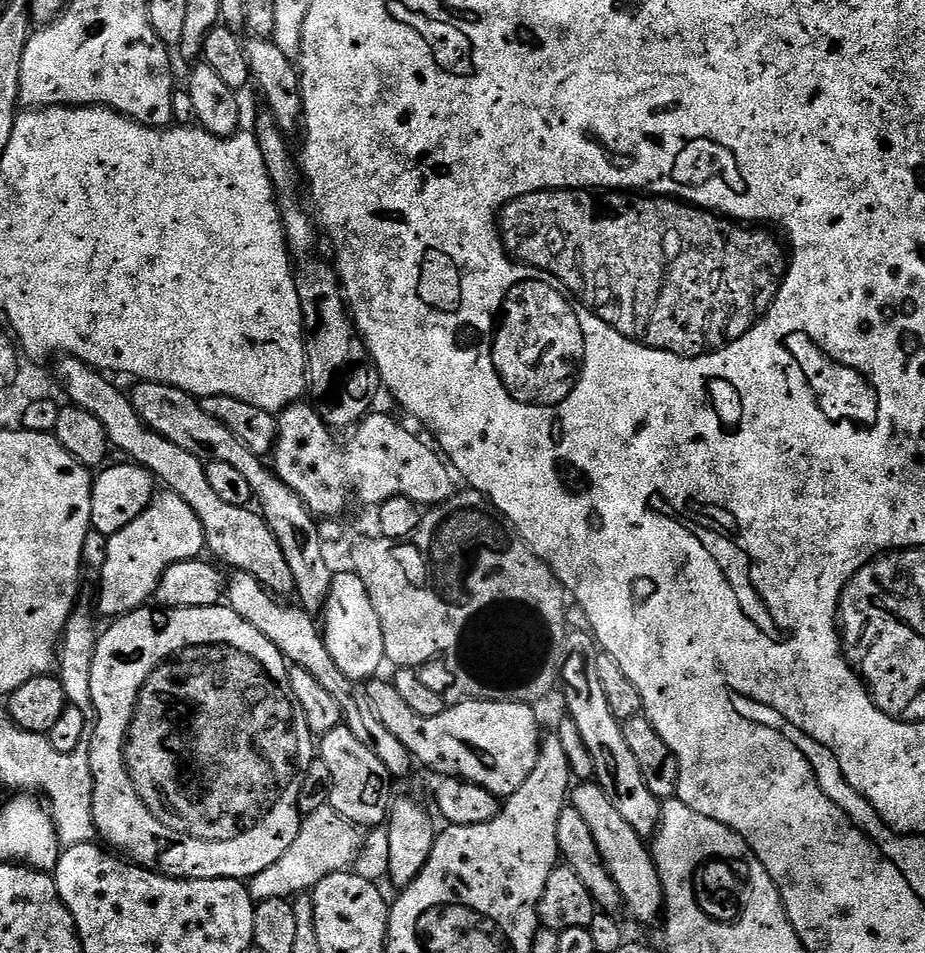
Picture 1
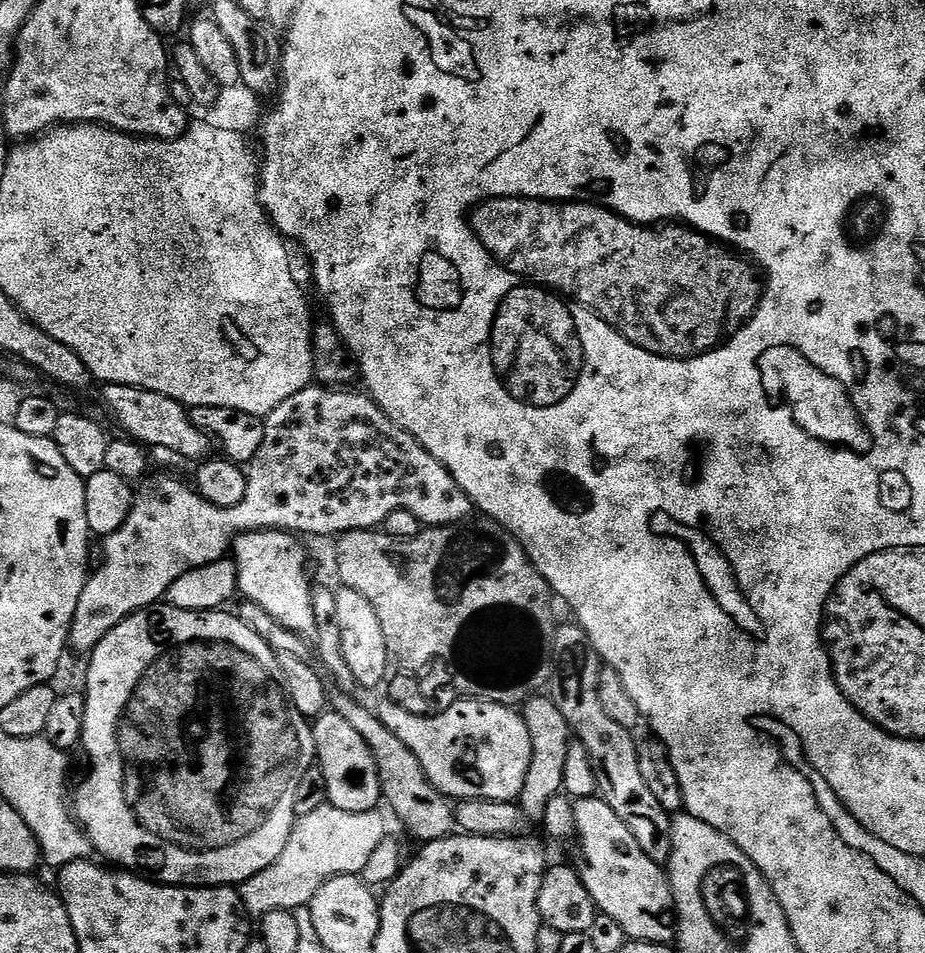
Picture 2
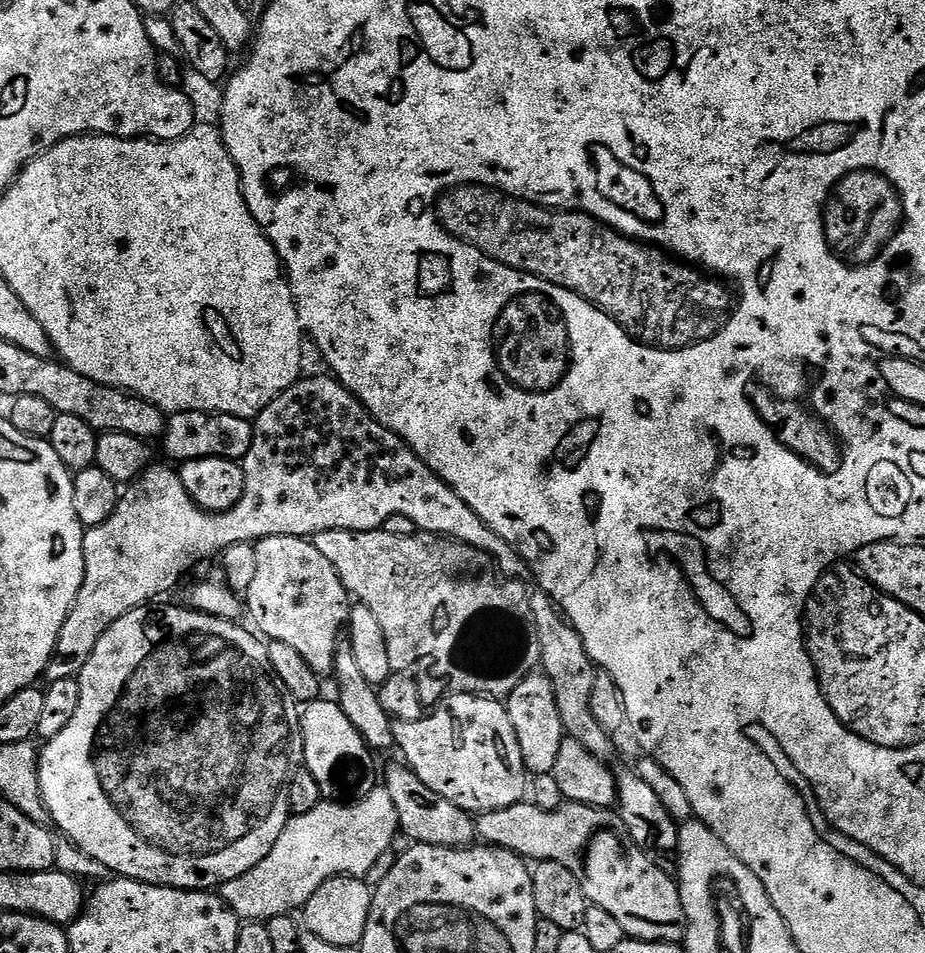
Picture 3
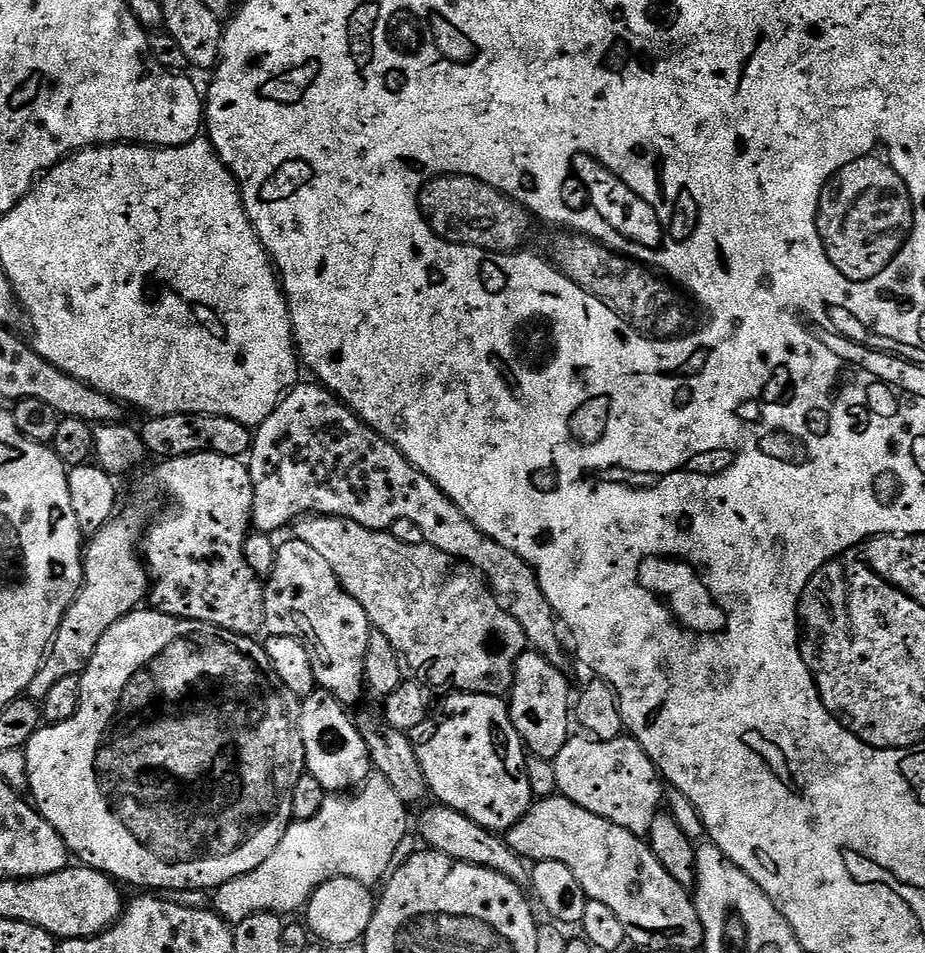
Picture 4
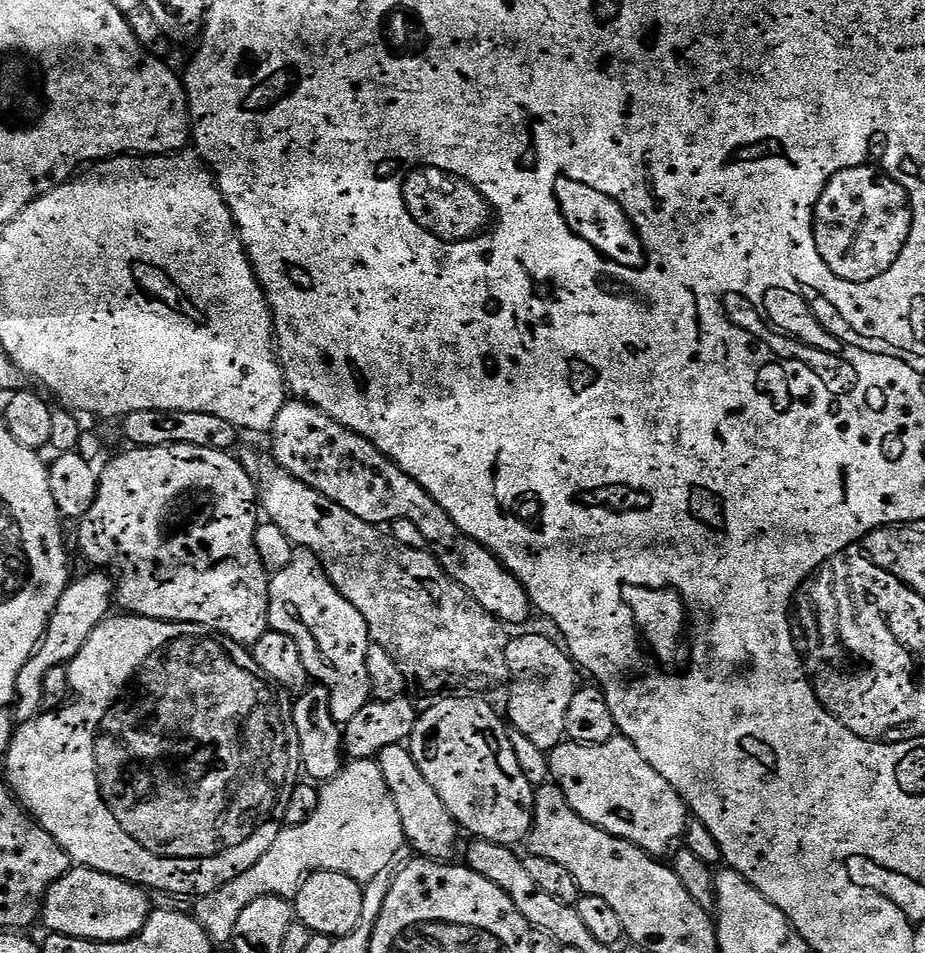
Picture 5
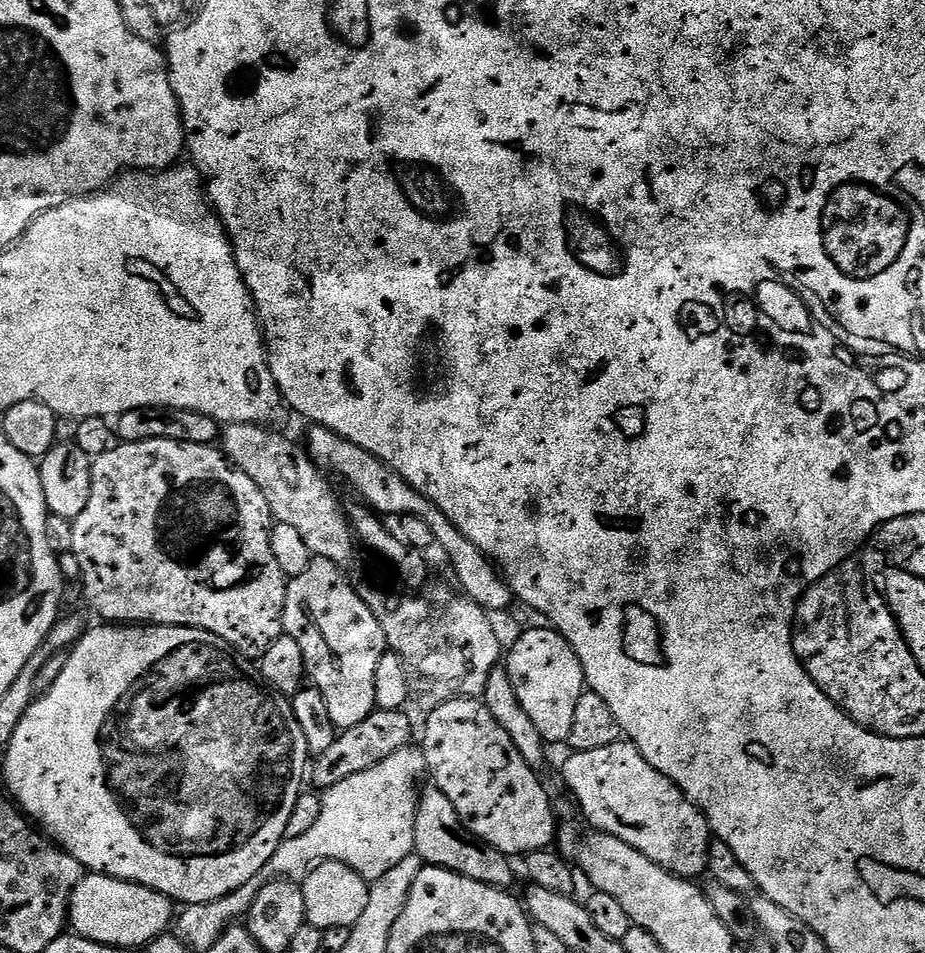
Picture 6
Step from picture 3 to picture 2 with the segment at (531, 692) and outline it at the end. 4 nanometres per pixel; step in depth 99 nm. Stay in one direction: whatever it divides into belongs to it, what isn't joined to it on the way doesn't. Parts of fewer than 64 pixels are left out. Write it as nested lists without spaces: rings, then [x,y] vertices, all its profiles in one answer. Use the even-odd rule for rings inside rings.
[[[536,694],[525,700],[522,705],[522,715],[530,734],[532,757],[526,782],[520,791],[518,808],[520,807],[530,819],[540,822],[544,819],[546,802],[554,796],[561,795],[564,786],[562,774],[566,770],[570,733],[566,718],[562,718],[562,710],[558,710],[556,703],[547,695]]]

